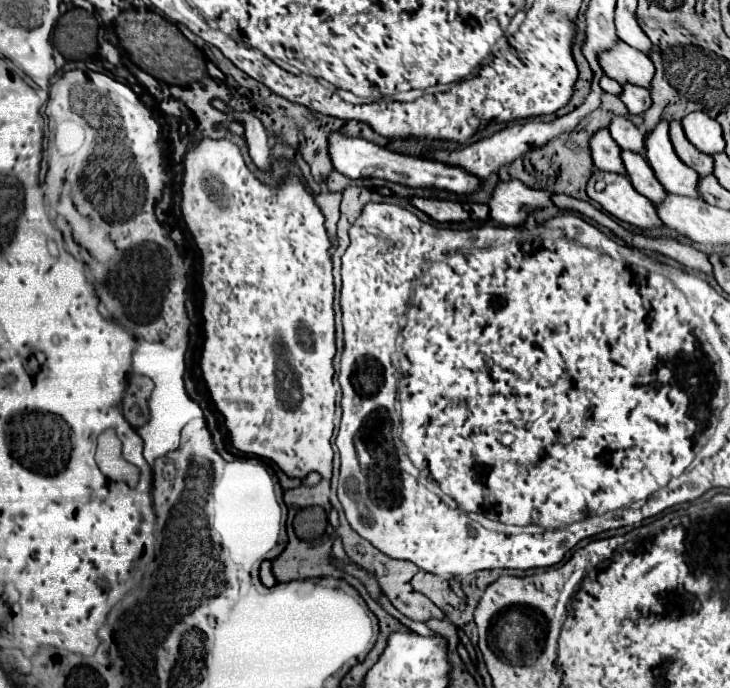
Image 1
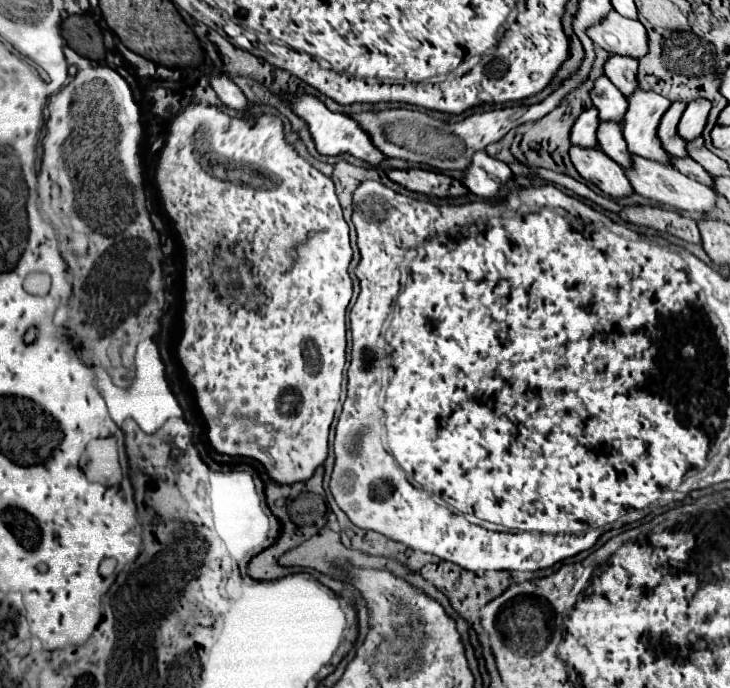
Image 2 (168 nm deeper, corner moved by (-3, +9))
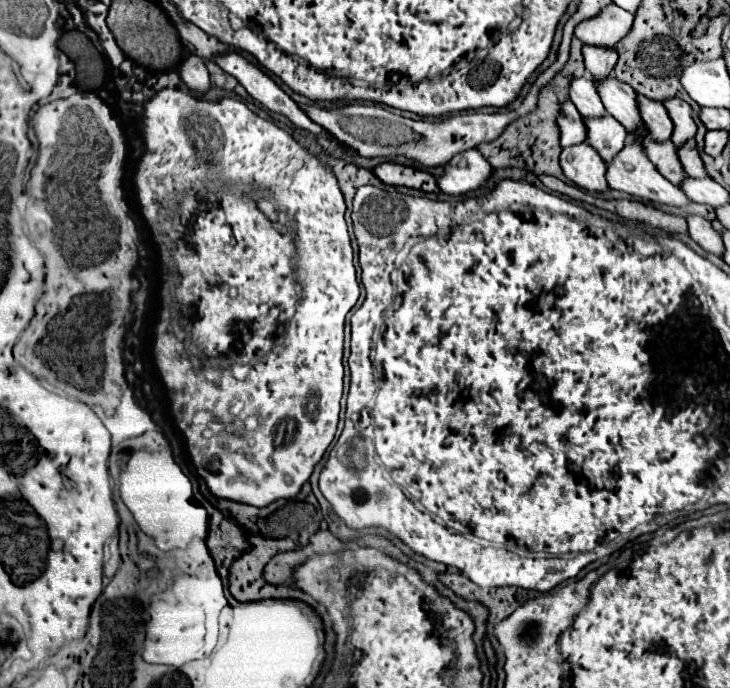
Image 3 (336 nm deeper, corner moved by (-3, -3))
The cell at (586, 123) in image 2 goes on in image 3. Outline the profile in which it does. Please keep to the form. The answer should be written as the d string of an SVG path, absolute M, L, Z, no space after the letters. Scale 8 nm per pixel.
M563 104L559 124L561 124L561 148L581 144L587 140L585 122L573 104Z

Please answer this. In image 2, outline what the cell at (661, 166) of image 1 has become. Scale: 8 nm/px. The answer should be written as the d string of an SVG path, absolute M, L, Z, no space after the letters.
M637 88L629 94L627 104L629 106L623 120L623 136L629 152L657 160L661 164L671 164L669 154L663 150L657 138L657 124L669 108L669 100L659 96L657 92Z

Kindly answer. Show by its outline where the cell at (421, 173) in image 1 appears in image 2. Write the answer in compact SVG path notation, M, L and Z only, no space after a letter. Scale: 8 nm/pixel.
M283 94L283 98L287 100L287 106L289 106L297 116L301 116L301 118L307 122L309 132L311 132L311 136L313 136L313 140L315 140L315 146L317 146L317 152L319 152L319 154L327 154L327 156L351 154L351 156L355 156L355 158L359 158L359 160L365 160L365 162L369 162L369 164L373 164L373 166L377 166L381 160L387 158L385 154L381 154L381 152L373 146L371 138L367 136L367 132L363 132L363 130L359 128L357 122L349 120L349 116L345 116L345 114L331 112L319 98L315 98L315 96L311 96L311 94L301 94L301 96Z

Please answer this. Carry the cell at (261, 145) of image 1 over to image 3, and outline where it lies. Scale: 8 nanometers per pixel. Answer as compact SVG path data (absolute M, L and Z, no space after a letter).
M187 56L181 66L183 82L199 94L207 94L211 90L211 76L205 62L199 56Z

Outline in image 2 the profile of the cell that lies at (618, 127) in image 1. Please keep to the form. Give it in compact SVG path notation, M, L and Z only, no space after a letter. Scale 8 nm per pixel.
M599 76L591 88L591 102L599 110L601 120L617 120L621 122L627 112L625 96L611 84L609 78Z

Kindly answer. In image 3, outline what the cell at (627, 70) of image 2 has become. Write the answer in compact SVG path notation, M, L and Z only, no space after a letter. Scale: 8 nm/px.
M583 46L583 58L585 58L585 68L589 70L589 74L597 82L607 80L613 74L615 64L619 60L619 56L617 56L615 50L593 48L593 46Z

